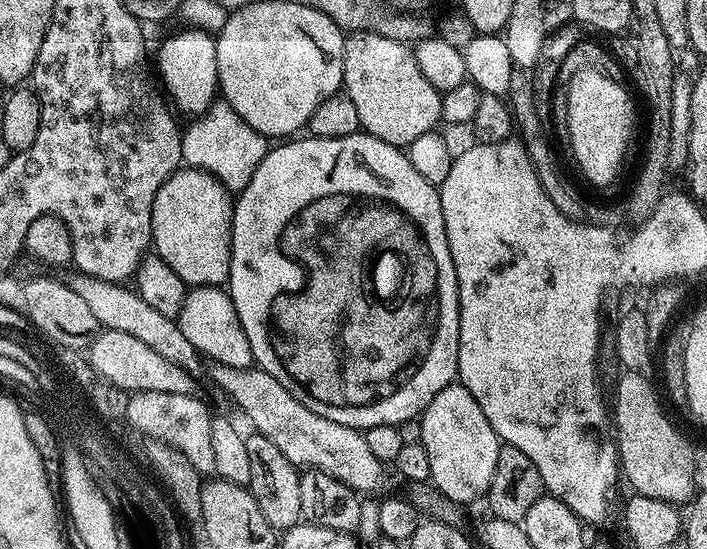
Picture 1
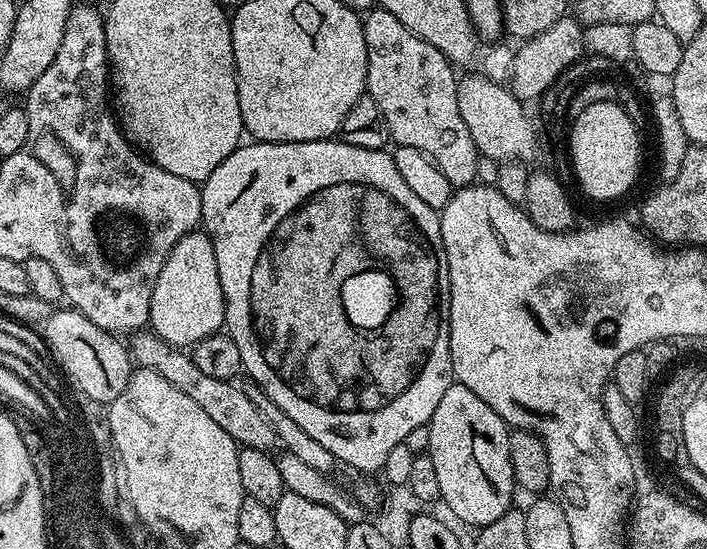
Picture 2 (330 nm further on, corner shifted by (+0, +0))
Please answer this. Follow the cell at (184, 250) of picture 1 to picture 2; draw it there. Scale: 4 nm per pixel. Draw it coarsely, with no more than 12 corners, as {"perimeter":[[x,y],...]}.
{"perimeter":[[207,232],[172,247],[151,331],[185,350],[225,327]]}

